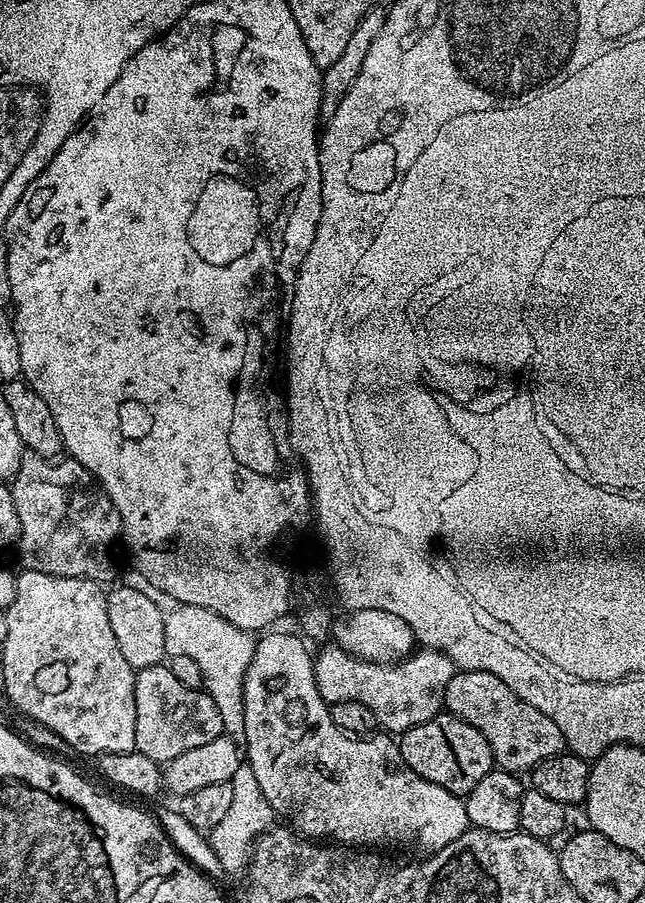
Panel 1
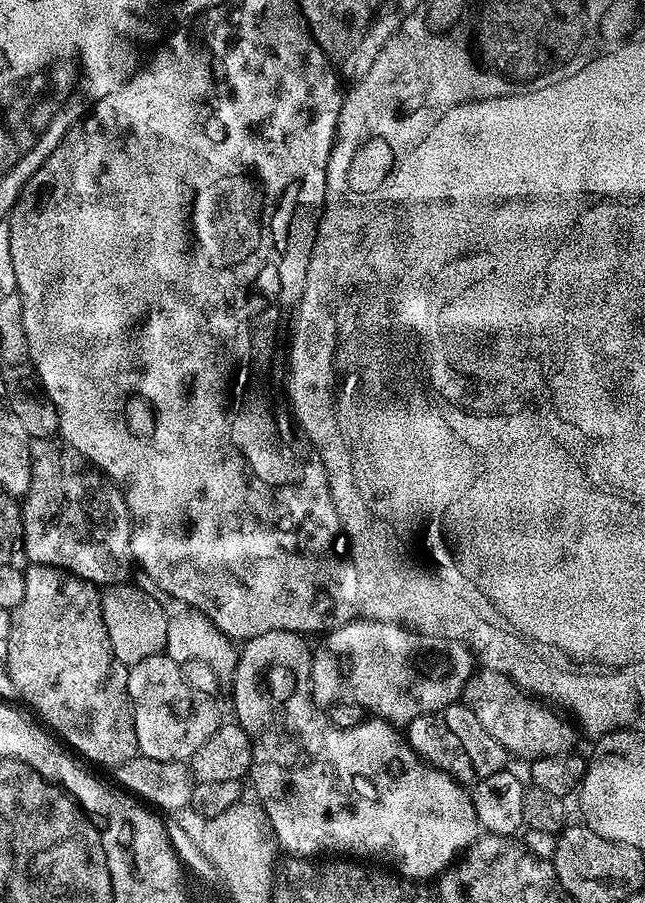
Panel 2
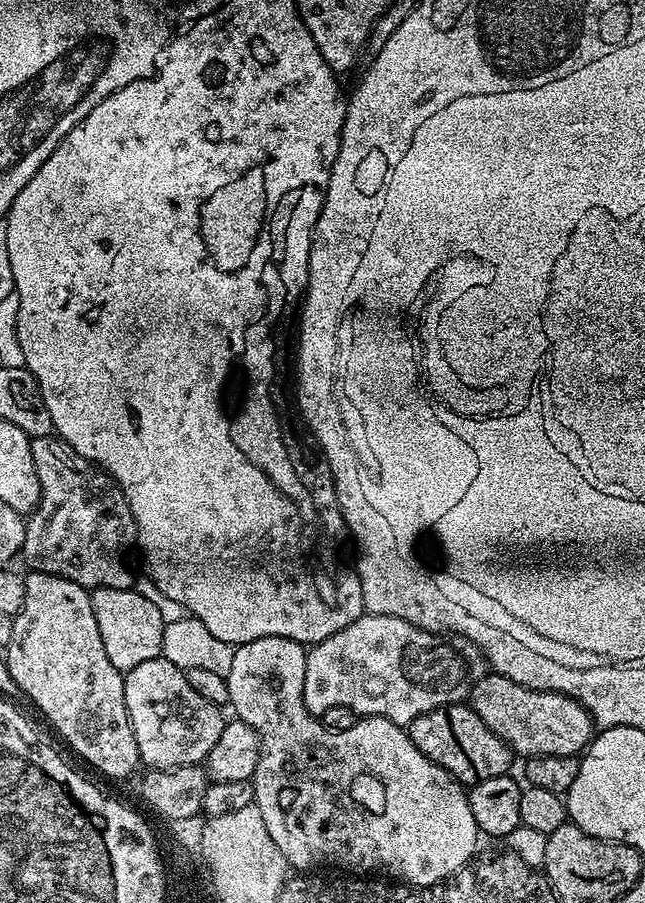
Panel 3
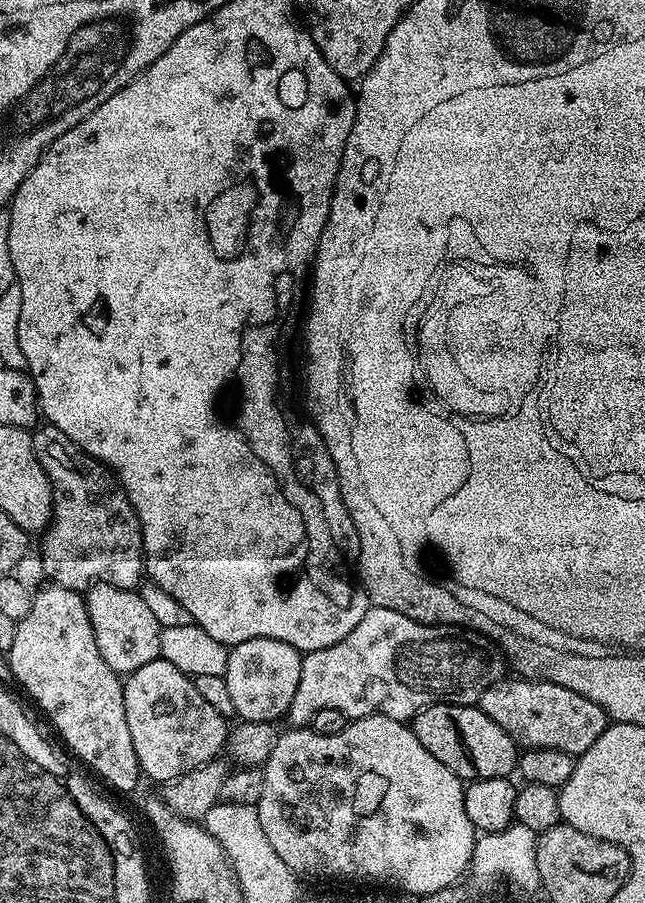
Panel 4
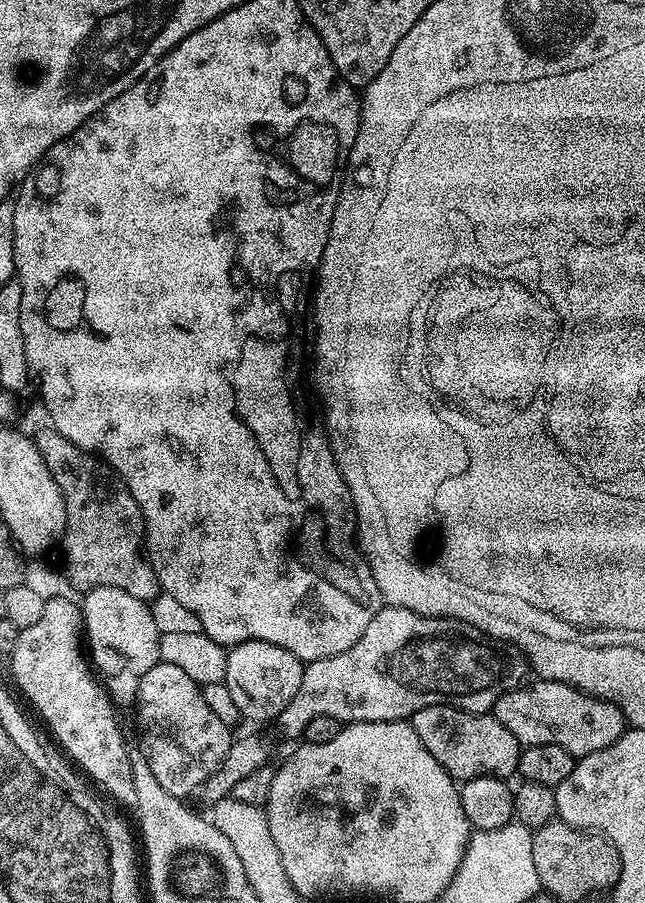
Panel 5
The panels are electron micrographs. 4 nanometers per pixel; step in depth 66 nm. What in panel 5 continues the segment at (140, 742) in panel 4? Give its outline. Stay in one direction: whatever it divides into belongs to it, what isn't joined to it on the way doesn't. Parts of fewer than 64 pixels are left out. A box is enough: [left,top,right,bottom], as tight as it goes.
[136,662,234,798]

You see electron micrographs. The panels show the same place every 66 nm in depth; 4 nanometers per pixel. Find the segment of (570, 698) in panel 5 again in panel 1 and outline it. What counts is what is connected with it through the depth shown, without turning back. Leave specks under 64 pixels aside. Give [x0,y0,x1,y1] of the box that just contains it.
[444,671,566,774]

